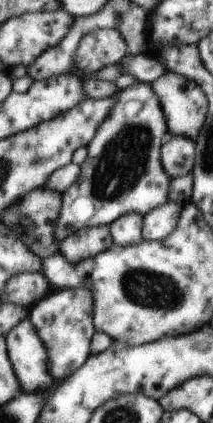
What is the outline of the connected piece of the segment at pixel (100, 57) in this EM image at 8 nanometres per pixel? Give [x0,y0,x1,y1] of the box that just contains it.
[78,28,128,75]

